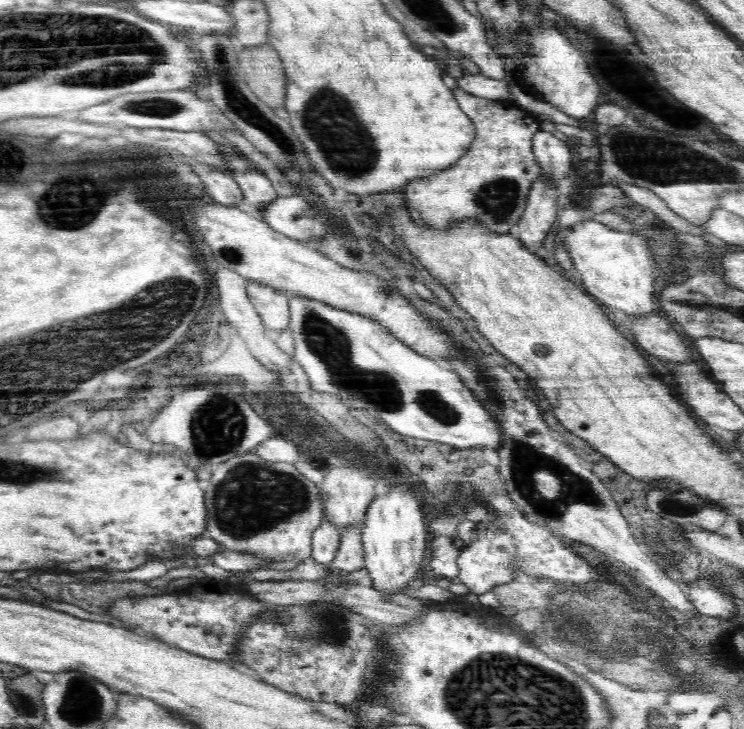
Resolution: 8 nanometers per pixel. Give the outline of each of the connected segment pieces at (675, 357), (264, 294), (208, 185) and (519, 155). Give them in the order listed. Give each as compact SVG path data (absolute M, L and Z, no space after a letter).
M661 313L649 318L634 319L628 316L628 321L634 343L638 344L640 350L675 364L690 363L692 360L690 346L686 346L686 340Z
M247 278L245 289L266 328L270 331L289 328L291 318L288 300L290 297L287 294Z
M192 164L191 168L199 176L203 189L216 202L237 206L244 199L244 193L234 180L232 172L220 172L207 164Z
M454 88L452 92L459 108L477 128L477 138L464 158L458 160L454 168L450 168L450 172L442 172L440 176L433 175L432 180L416 180L410 188L406 188L408 204L427 230L456 230L462 222L476 222L490 234L509 234L510 228L522 218L522 212L528 206L529 192L540 174L533 153L533 136L540 129L540 122L533 114L514 106L512 101L474 96L461 88Z

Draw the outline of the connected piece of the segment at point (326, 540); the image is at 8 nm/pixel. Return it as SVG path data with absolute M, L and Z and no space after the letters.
M321 520L311 540L311 557L320 564L330 565L339 549L341 534L332 521Z

